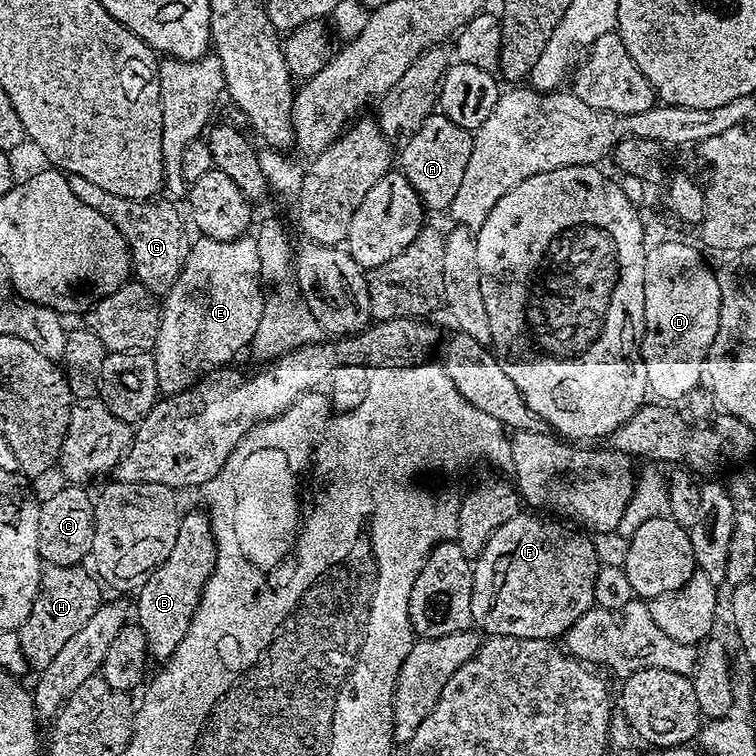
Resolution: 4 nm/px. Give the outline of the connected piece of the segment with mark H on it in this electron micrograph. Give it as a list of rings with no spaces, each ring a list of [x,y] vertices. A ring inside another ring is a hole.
[[[84,566],[45,567],[40,573],[40,589],[34,602],[34,610],[30,610],[30,618],[18,629],[22,650],[26,650],[26,658],[33,669],[42,670],[54,662],[58,650],[73,634],[78,634],[86,622],[94,615],[94,610],[102,602],[101,585],[97,577]]]

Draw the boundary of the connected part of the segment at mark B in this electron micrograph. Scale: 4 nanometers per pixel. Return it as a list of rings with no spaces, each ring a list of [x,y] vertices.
[[[185,511],[180,517],[180,529],[178,530],[178,542],[174,542],[174,550],[170,550],[170,558],[146,578],[146,582],[135,593],[134,620],[144,629],[146,642],[148,643],[148,655],[153,661],[166,662],[178,650],[178,642],[186,638],[186,630],[190,630],[192,619],[198,610],[198,602],[204,597],[204,584],[210,578],[210,574],[216,565],[216,543],[212,537],[212,523],[208,520],[207,511]]]

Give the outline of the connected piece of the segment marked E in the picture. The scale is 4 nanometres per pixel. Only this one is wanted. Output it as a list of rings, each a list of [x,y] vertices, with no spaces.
[[[251,235],[239,240],[200,236],[191,241],[178,282],[170,286],[160,305],[154,355],[161,393],[186,390],[208,373],[231,365],[232,356],[251,345],[264,309],[260,284],[258,246]]]

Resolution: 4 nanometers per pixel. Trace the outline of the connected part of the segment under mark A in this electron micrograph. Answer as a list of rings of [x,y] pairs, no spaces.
[[[431,114],[416,132],[403,141],[404,149],[398,152],[398,168],[414,188],[429,213],[451,209],[454,194],[462,186],[466,162],[470,162],[473,133],[462,126],[454,126],[443,114]]]

